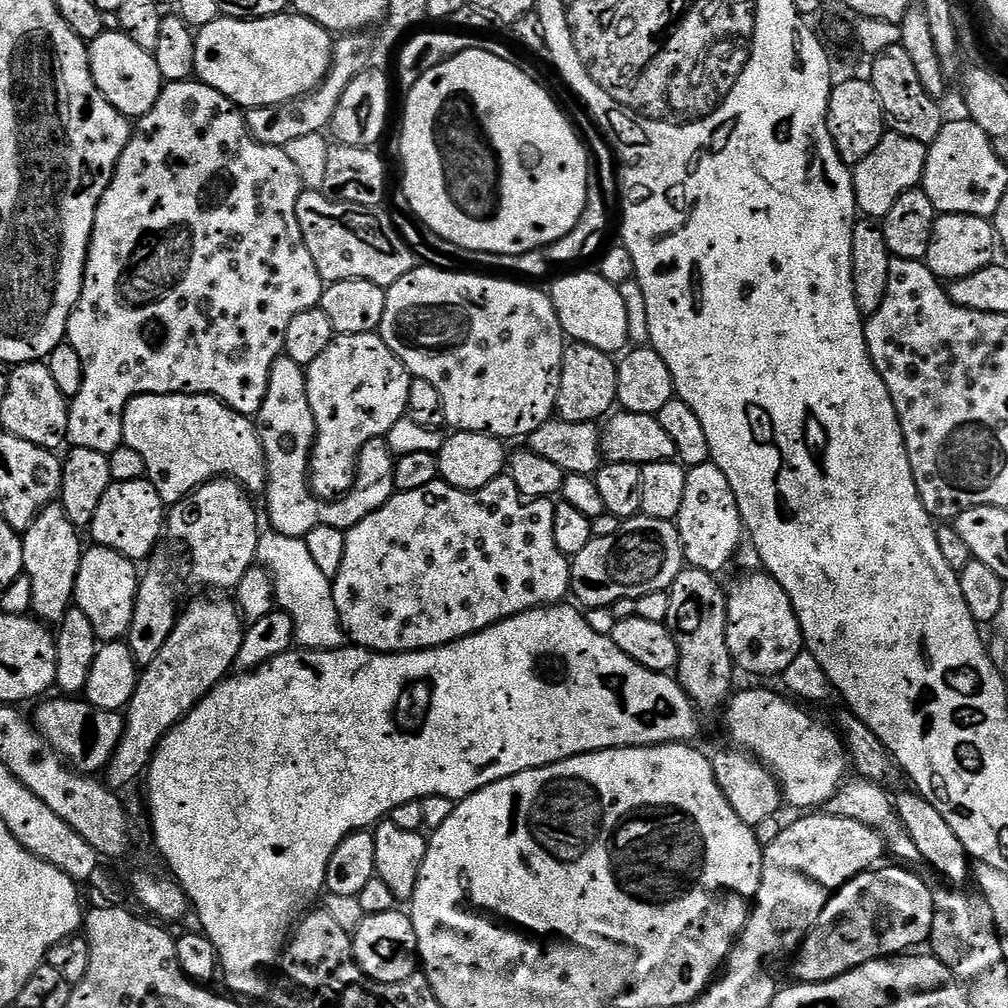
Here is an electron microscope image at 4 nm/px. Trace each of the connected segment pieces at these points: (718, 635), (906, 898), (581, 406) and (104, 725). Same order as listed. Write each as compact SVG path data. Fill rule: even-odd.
M686 566L668 592L670 614L666 623L680 651L680 661L676 663L674 675L701 713L723 709L734 692L734 665L730 646L726 642L728 597L716 580L719 579L713 573Z
M885 866L877 867L875 870L869 870L858 874L854 879L847 880L838 891L832 893L830 902L826 902L826 910L822 910L822 914L818 918L818 922L810 930L810 934L800 943L800 947L791 961L792 972L796 975L795 979L801 984L821 984L827 980L833 980L838 978L842 974L846 974L850 970L854 970L858 966L862 966L866 962L874 962L875 960L882 960L885 958L891 958L904 953L909 950L916 950L919 944L927 945L929 943L932 934L932 923L934 922L934 914L936 913L936 907L934 906L934 898L932 897L933 889L928 888L928 884L919 876L918 873L912 872L911 867L908 866L896 866L900 868L884 868Z
M569 343L565 347L562 358L562 374L556 395L555 415L566 422L596 424L603 421L617 407L618 374L616 366L617 361L607 352L594 350L594 346Z
M84 698L60 699L43 701L45 704L34 715L36 730L50 741L69 768L91 777L103 773L124 737L125 717L114 709L99 709Z

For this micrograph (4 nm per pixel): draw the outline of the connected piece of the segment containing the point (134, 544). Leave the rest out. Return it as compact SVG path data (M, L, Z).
M146 478L134 482L114 482L102 494L98 514L90 529L95 543L102 548L109 548L122 554L133 562L147 561L157 551L156 543L166 532L166 505L158 490Z

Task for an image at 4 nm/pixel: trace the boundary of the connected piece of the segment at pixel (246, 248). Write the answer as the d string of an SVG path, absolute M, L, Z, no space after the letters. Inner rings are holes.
M196 78L177 84L165 83L161 87L158 102L154 102L149 112L135 121L126 150L122 150L118 158L112 185L98 202L88 247L88 261L84 267L82 294L68 319L66 343L78 350L78 358L82 358L84 367L82 390L71 397L68 405L67 443L71 447L106 453L121 448L124 442L124 411L135 396L217 396L238 414L255 417L268 393L270 370L278 357L284 355L290 318L302 314L302 310L317 307L326 287L326 281L318 274L318 266L314 266L314 258L310 258L310 250L306 250L302 226L298 226L298 198L301 191L298 166L290 162L290 154L286 154L283 148L260 144L252 137L245 113L236 107L233 100L226 98L226 94L201 84Z

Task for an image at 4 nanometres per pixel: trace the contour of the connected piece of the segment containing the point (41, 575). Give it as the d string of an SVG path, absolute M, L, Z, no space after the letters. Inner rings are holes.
M58 502L46 505L31 526L22 533L23 575L28 576L30 586L34 586L32 612L35 619L41 622L59 625L68 609L73 607L82 555L80 536L81 533L70 522L70 518L66 518L66 510Z

